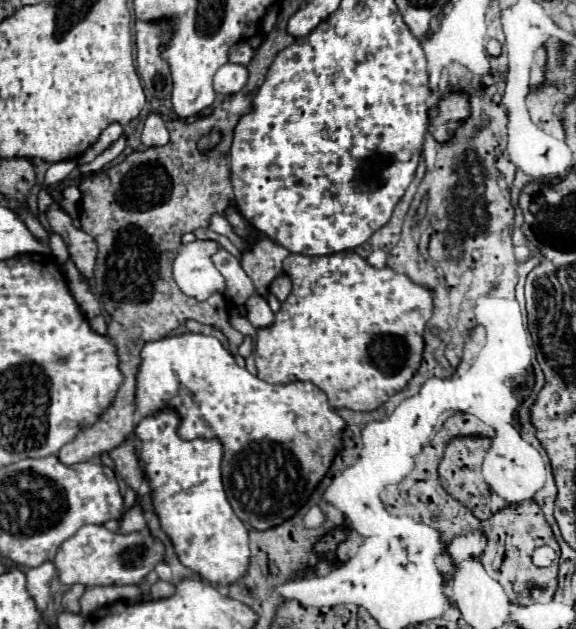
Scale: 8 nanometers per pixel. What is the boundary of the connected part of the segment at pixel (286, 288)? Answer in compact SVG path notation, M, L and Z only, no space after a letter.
M278 275L270 285L270 292L280 301L285 301L292 289L288 275Z

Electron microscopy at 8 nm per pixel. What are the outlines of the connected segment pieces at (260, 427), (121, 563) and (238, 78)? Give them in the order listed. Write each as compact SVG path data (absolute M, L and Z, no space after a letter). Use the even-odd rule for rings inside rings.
M198 333L168 335L158 341L148 341L140 351L140 359L142 363L136 375L136 413L146 417L162 405L172 405L182 415L182 425L178 429L182 439L218 437L224 443L224 489L234 513L248 529L262 531L274 527L290 519L302 503L308 501L314 487L326 475L340 447L340 431L346 425L316 385L306 381L292 381L286 385L266 383L248 373L246 367L238 367L232 353L216 337Z
M84 525L76 535L72 535L68 541L64 541L58 549L66 551L64 561L60 561L56 555L56 569L58 577L64 585L82 583L86 587L96 585L136 585L140 583L148 571L154 569L156 563L164 557L164 545L156 541L148 529L132 535L112 533L104 525Z
M226 63L216 71L214 91L218 95L232 95L232 93L238 93L246 85L246 81L248 81L248 71L244 65Z

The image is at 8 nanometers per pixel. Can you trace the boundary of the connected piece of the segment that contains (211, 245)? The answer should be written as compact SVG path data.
M202 239L178 247L178 255L174 259L174 281L182 293L204 301L214 293L226 291L226 279L212 263L212 255L220 249L222 245L218 241Z

